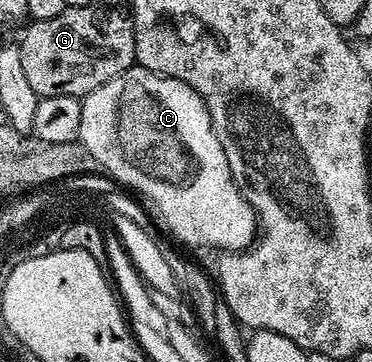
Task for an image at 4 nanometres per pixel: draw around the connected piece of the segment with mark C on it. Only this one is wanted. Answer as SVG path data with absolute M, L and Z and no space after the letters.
M135 66L96 86L96 90L81 97L81 102L78 140L86 147L88 156L104 166L108 177L122 188L139 192L156 216L158 211L157 219L164 228L166 223L165 231L179 245L240 252L254 243L260 231L254 207L244 199L232 178L228 158L224 158L224 146L220 146L220 138L214 133L210 112L192 86Z

